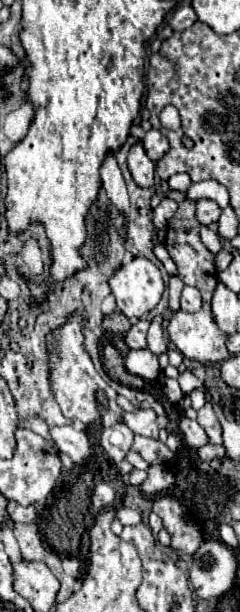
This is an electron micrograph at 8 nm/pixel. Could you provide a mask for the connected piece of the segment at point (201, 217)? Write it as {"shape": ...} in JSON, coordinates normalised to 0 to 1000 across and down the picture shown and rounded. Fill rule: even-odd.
{"shape":[[[833,325],[825,328],[825,338],[817,338],[817,355],[842,368],[875,368],[875,364],[900,364],[908,355],[917,355],[917,338],[900,328],[875,328],[875,325]]]}

